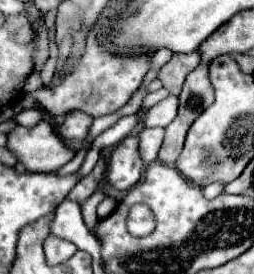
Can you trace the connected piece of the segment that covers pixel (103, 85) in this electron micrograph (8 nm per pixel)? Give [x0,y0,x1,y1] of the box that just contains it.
[23,36,151,118]

